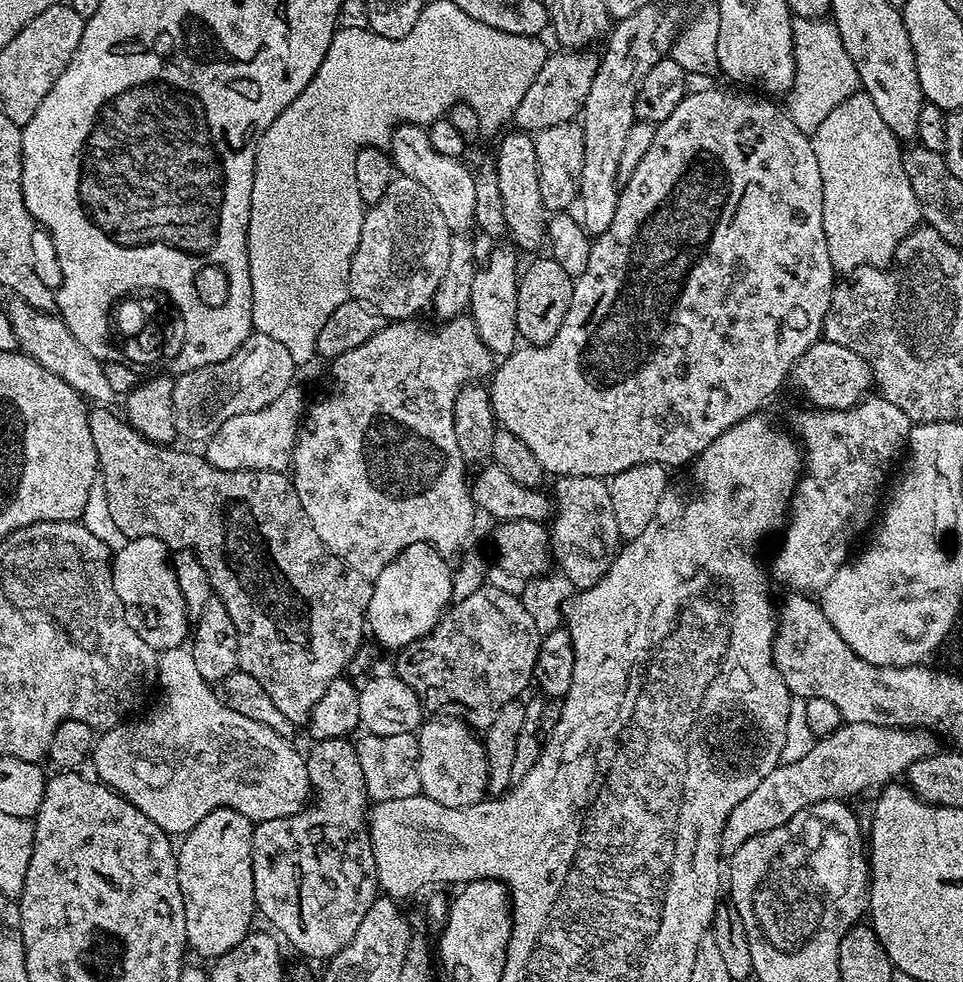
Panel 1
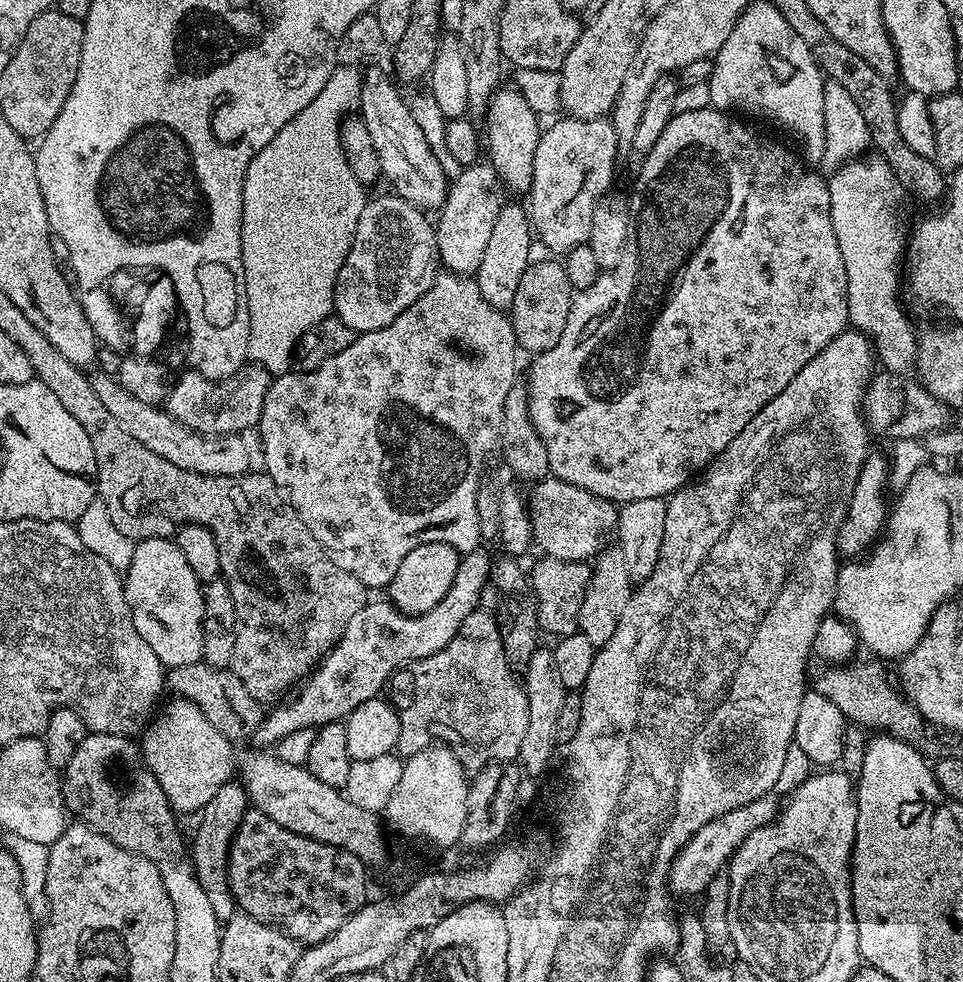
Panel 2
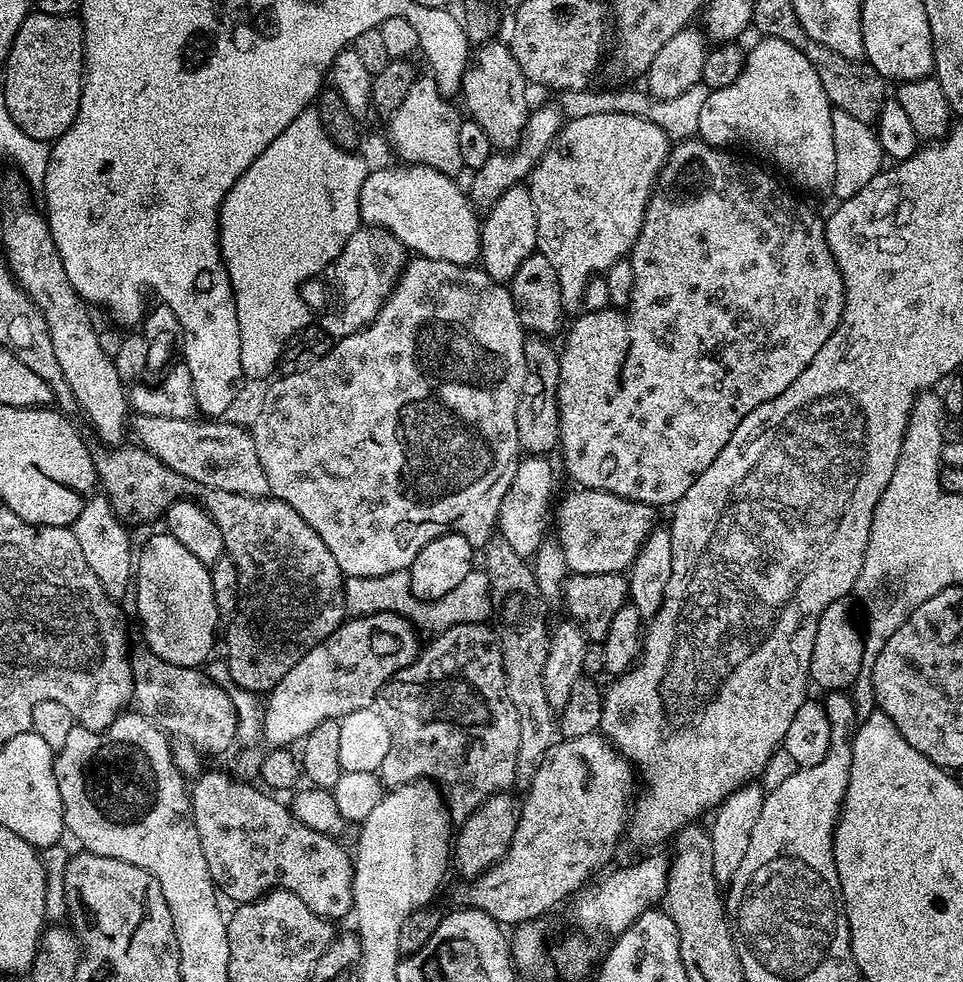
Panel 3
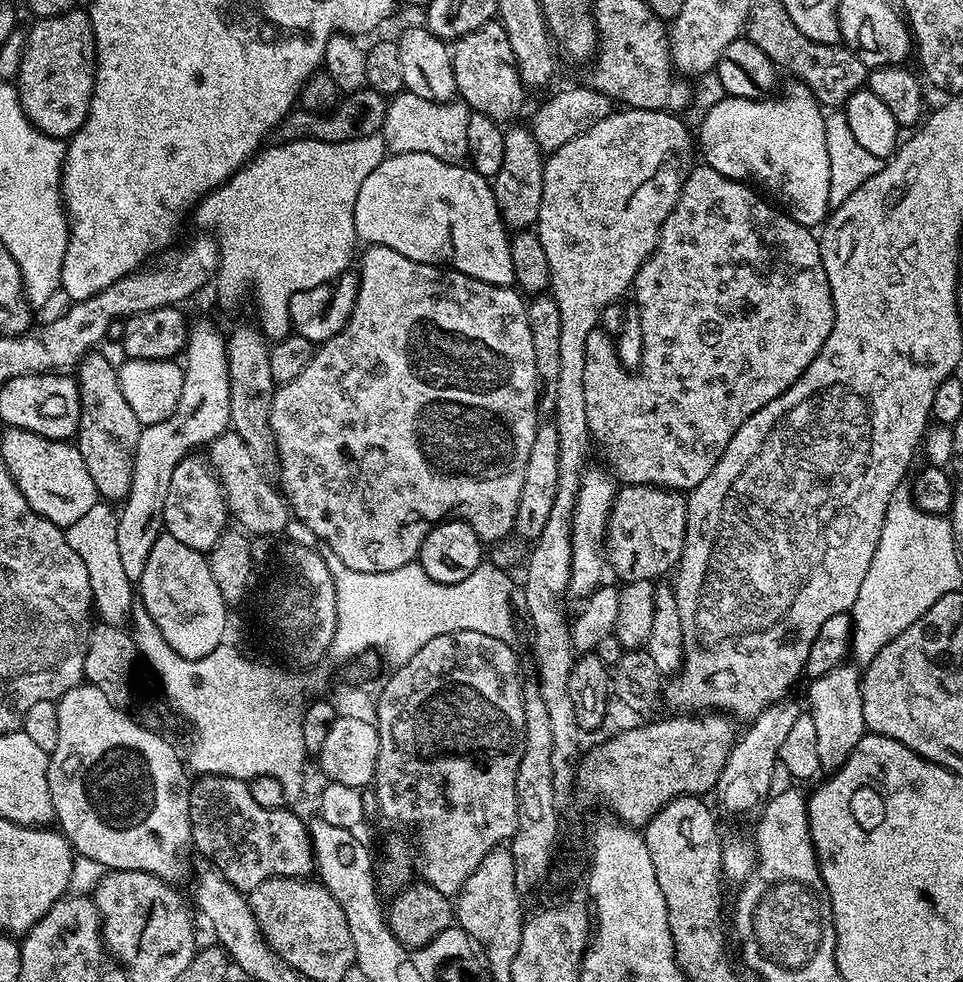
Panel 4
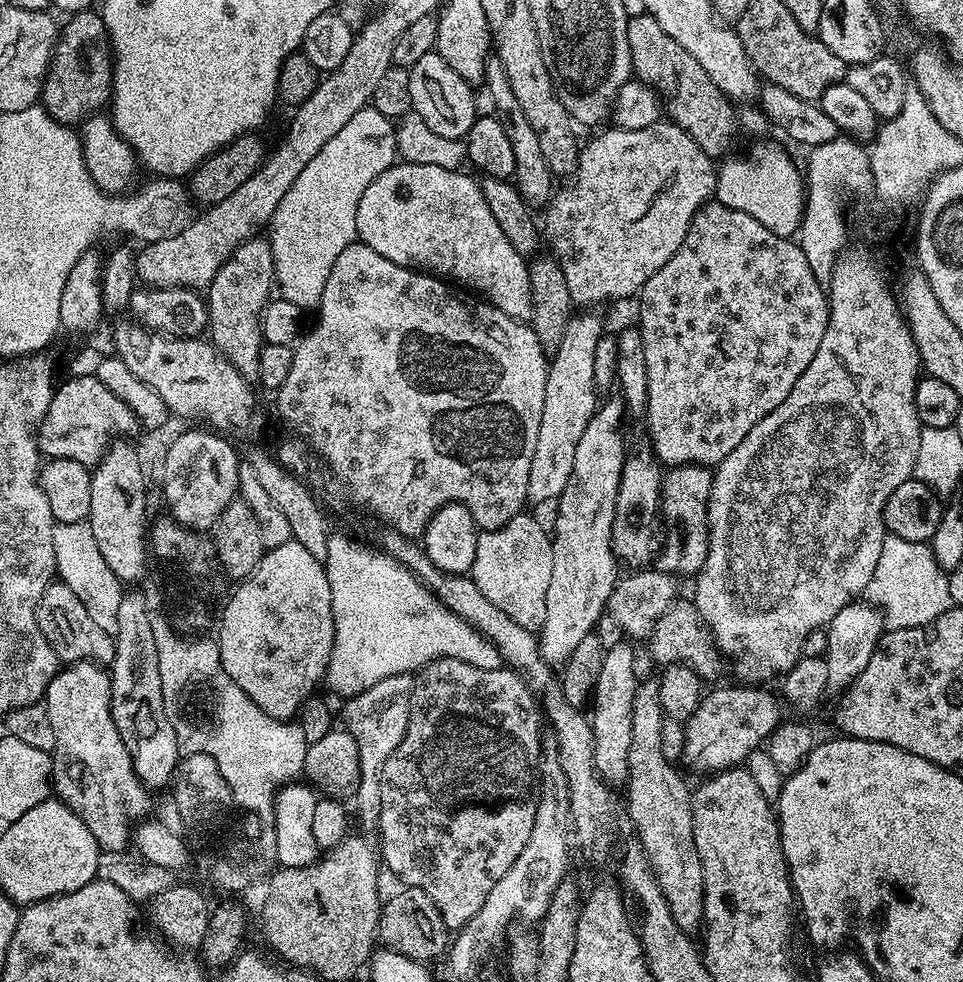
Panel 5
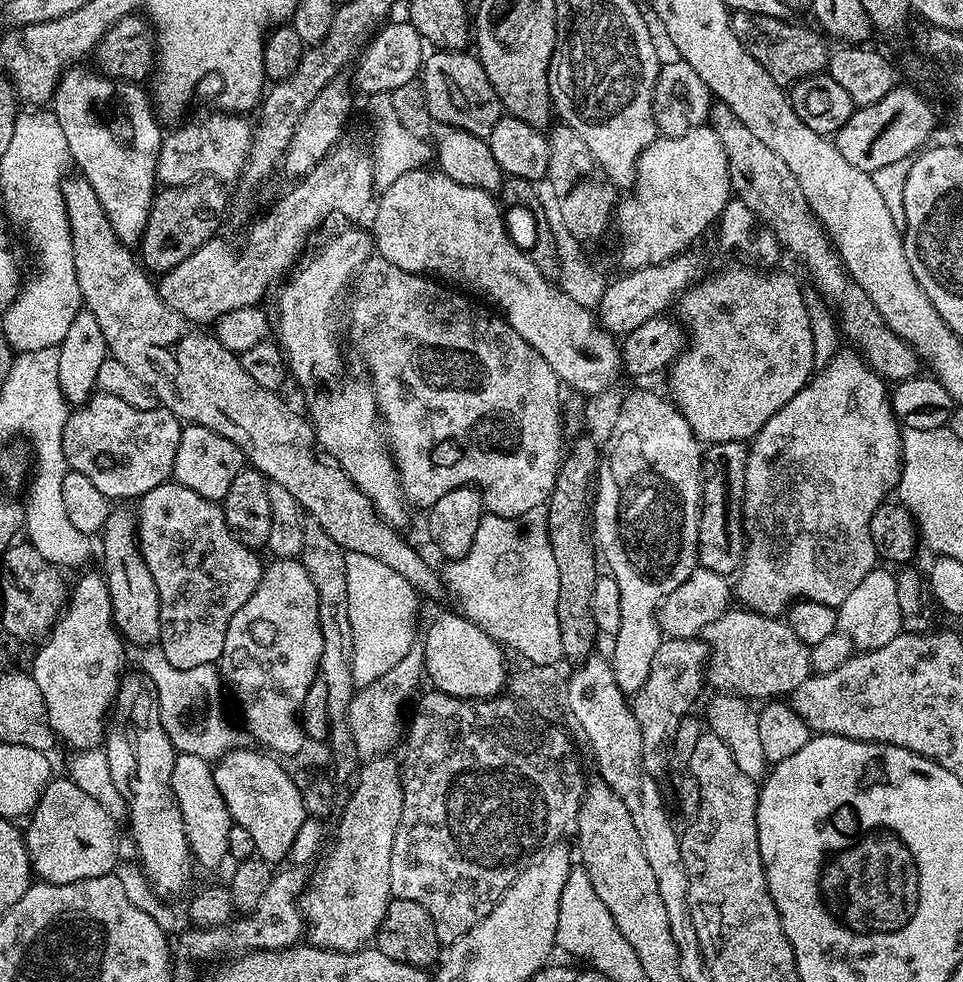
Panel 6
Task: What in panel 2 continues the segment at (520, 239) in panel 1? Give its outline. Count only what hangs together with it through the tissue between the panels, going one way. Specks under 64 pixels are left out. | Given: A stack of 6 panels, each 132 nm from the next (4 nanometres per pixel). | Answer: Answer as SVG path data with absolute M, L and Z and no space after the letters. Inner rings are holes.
M515 86L499 87L489 102L488 114L482 120L482 128L486 133L486 160L502 178L509 193L527 194L530 190L534 178L534 150L538 150L542 131L540 120L530 102L526 102Z

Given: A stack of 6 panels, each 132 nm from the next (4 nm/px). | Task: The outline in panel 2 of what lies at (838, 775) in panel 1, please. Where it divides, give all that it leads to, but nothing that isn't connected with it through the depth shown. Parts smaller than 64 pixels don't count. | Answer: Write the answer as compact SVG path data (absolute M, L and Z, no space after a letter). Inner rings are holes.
M769 794L754 802L748 802L744 806L738 806L711 822L706 822L697 834L691 836L688 843L680 848L669 872L669 887L675 894L703 895L705 888L718 876L725 866L730 862L733 853L740 848L740 844L746 840L756 829L768 825L774 820L779 811L780 804L777 803L775 795Z

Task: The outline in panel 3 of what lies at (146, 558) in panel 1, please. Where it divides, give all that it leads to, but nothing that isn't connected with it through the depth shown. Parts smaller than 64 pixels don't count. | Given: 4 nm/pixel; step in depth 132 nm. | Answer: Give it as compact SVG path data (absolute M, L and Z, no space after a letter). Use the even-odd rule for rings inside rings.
M160 530L157 536L152 536L144 544L144 549L139 549L138 559L134 564L134 591L136 593L136 610L135 615L140 616L140 624L144 627L143 643L158 658L162 658L171 664L177 664L183 668L194 668L203 665L203 660L212 652L212 643L216 640L216 623L222 620L218 606L214 602L214 586L212 585L212 574L209 565L198 562L198 558L194 558L194 554L190 554L190 550L186 550L186 546L182 546L182 542L178 542L178 538L174 538L167 530Z

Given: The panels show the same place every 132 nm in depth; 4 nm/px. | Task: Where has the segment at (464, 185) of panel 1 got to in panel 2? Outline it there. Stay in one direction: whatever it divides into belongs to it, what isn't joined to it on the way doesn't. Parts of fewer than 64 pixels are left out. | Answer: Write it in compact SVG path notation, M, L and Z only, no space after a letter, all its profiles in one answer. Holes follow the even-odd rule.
M380 68L363 69L358 105L358 114L366 122L366 130L370 130L374 146L378 149L378 162L382 162L383 179L392 183L391 191L395 195L410 202L415 208L439 210L448 198L450 179L443 172L426 136L415 121L409 101L404 101L396 93L397 85L393 77L385 72Z

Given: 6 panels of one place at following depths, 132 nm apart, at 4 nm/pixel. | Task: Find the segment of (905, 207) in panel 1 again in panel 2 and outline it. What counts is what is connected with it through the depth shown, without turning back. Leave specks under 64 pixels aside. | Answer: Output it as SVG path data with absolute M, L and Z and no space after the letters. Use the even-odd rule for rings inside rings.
M866 156L847 162L839 172L833 173L828 180L830 190L831 221L842 262L846 269L848 323L869 337L874 345L875 355L887 371L907 373L916 363L918 332L912 329L908 316L898 303L898 288L902 282L902 270L897 267L903 261L906 248L904 233L900 230L896 204L902 197L902 190L894 178L893 171L883 157Z

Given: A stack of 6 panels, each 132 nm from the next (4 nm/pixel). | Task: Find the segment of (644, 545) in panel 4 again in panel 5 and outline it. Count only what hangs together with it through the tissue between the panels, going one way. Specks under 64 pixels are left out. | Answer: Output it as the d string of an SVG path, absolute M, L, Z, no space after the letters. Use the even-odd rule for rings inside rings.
M677 464L663 473L660 485L662 501L662 547L658 568L677 578L695 577L708 553L708 503L712 493L713 469L699 464Z

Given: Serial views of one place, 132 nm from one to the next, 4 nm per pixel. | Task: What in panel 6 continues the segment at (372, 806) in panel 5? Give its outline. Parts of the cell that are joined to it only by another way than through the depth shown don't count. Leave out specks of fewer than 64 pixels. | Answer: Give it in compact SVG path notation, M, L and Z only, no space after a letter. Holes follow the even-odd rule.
M417 605L415 614L415 630L410 640L410 647L405 655L392 666L382 677L376 678L370 686L357 689L347 708L347 724L354 737L356 754L359 759L369 760L375 756L385 755L392 750L399 736L404 732L402 722L402 706L413 699L412 694L417 690L420 680L425 677L426 637L430 626L434 626L434 618L440 613L439 607Z

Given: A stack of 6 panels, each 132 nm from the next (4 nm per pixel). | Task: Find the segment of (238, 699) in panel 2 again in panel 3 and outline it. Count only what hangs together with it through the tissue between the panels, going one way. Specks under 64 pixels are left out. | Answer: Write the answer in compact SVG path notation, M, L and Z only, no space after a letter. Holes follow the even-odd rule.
M146 646L133 647L132 661L132 699L135 711L145 720L151 720L165 733L177 732L191 742L201 753L224 752L238 736L236 708L232 696L220 689L217 681L200 673L199 667L183 668L177 664L158 658Z

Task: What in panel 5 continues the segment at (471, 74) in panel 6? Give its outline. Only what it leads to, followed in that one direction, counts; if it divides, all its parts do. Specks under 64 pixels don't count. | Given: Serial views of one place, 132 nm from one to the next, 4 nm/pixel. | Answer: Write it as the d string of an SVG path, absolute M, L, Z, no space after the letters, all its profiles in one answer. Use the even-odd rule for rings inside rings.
M436 51L422 54L410 69L410 98L414 111L425 120L430 130L443 138L460 140L467 137L470 126L474 126L478 109L473 85L467 84Z

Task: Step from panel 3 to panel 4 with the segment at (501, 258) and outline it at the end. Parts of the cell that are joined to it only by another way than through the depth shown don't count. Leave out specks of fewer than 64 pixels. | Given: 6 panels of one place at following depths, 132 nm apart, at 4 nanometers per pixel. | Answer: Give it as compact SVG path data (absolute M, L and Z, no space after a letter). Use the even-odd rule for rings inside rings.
M508 126L504 128L504 157L502 158L502 170L498 170L498 174L491 181L492 193L496 199L496 205L500 211L500 218L504 221L505 225L512 230L528 230L533 227L540 213L540 203L542 202L542 178L544 177L544 162L545 157L542 155L540 147L537 146L536 140L532 137L531 127L524 126L524 128L512 128L516 126Z

